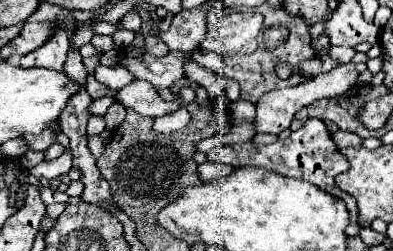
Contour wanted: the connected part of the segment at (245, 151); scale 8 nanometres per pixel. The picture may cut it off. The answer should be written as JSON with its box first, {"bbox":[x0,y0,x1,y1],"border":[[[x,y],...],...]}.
{"bbox":[207,119,357,219],"border":[[[307,119],[303,123],[301,129],[293,131],[287,139],[279,139],[271,145],[255,145],[255,143],[237,143],[237,145],[225,145],[225,147],[217,147],[213,151],[207,153],[207,157],[211,161],[221,161],[221,163],[229,163],[233,167],[243,167],[243,165],[257,165],[257,167],[265,167],[271,169],[275,173],[287,175],[287,177],[295,177],[295,179],[303,179],[309,181],[313,185],[317,185],[319,189],[325,189],[327,193],[341,197],[347,203],[349,209],[349,219],[357,217],[357,205],[355,199],[347,193],[343,193],[337,185],[335,185],[335,177],[343,171],[347,171],[349,163],[347,159],[339,153],[339,149],[335,147],[335,143],[331,141],[331,135],[325,127],[325,123],[321,119]]]}

